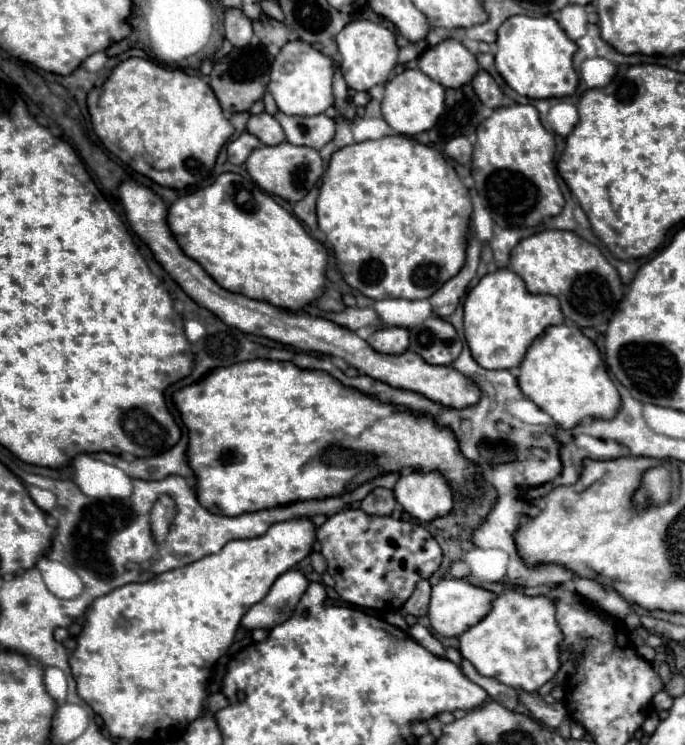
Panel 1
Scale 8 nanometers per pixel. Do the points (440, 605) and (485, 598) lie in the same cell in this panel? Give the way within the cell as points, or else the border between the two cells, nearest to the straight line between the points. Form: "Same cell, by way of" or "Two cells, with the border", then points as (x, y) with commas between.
Same cell, by way of (462, 605)

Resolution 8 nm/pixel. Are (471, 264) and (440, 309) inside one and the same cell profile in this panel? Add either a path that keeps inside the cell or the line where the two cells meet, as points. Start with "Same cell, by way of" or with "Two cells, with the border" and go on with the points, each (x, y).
Same cell, by way of (457, 280), (436, 307)

